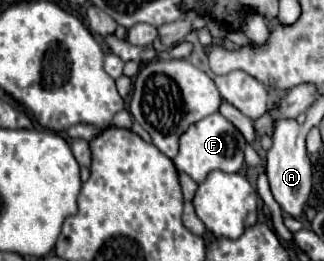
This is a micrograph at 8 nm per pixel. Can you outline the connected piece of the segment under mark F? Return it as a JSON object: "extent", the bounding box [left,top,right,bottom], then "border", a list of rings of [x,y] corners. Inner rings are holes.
{"extent":[173,113,245,183],"border":[[[211,113],[201,121],[193,123],[181,137],[179,137],[179,155],[173,159],[177,171],[187,173],[197,183],[203,183],[205,177],[219,169],[225,173],[237,173],[243,167],[243,151],[245,151],[245,137],[235,129],[231,121],[227,121],[221,113]]]}

